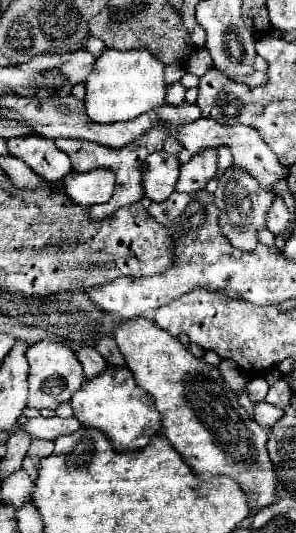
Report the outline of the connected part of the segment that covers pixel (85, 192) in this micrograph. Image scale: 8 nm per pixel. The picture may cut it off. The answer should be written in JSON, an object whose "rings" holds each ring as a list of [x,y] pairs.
{"rings":[[[95,168],[91,172],[69,172],[63,178],[67,196],[81,206],[93,206],[109,202],[115,190],[115,174],[107,168]]]}

